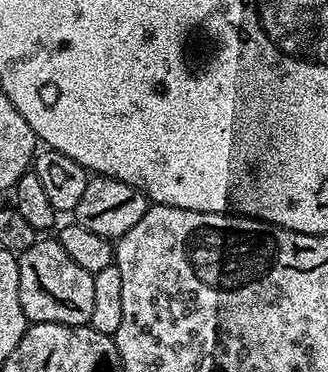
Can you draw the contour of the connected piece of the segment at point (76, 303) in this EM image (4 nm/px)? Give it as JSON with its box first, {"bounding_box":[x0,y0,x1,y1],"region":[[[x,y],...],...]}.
{"bounding_box":[18,237,94,326],"region":[[[41,237],[30,248],[19,251],[18,254],[18,296],[22,304],[22,312],[29,323],[49,322],[50,324],[66,324],[67,326],[87,326],[94,316],[94,274],[86,272],[62,248],[55,237]]]}

